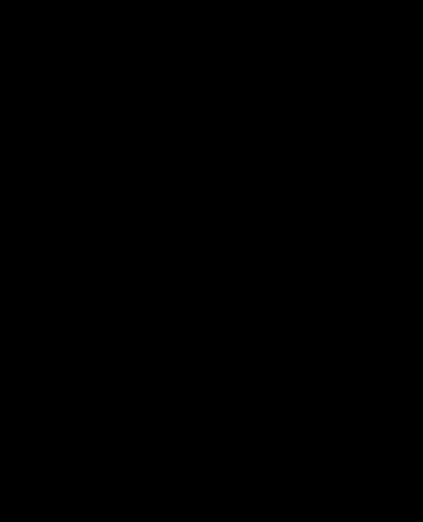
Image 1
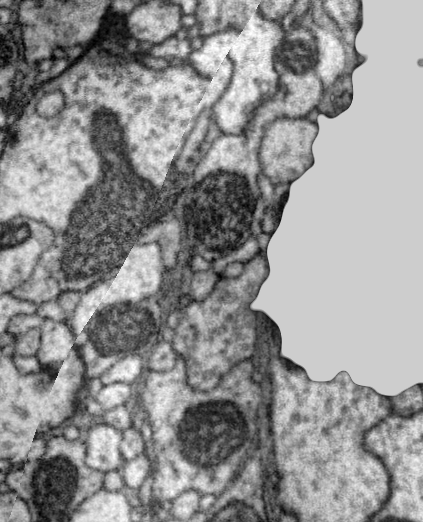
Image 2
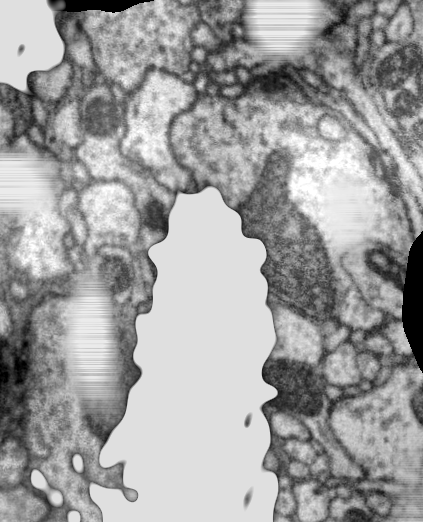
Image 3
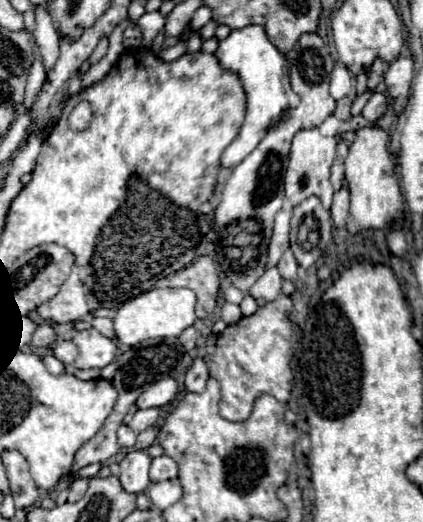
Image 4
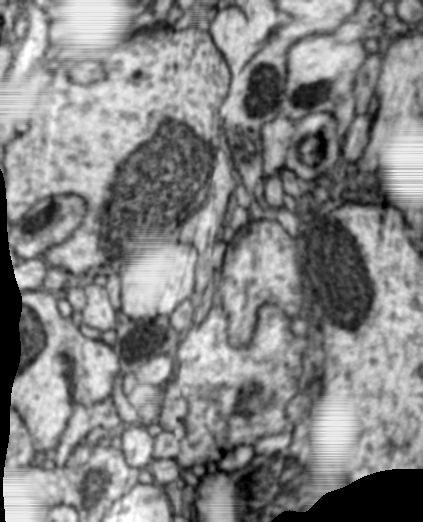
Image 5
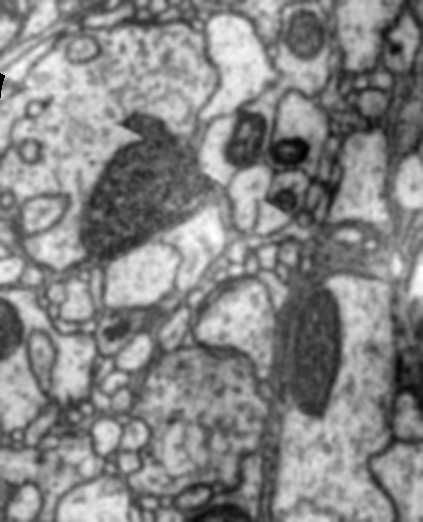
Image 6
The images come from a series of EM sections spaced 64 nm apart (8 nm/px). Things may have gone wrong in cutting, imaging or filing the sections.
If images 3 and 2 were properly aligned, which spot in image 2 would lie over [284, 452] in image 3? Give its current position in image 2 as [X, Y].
[129, 396]

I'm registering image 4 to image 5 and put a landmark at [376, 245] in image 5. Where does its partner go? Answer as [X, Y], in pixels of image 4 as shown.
[376, 337]

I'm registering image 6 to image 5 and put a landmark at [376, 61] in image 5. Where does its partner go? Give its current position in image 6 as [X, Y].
[336, 138]

